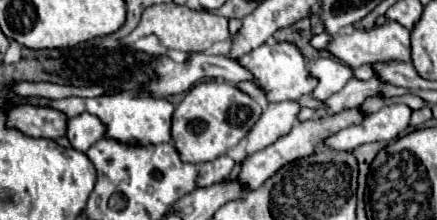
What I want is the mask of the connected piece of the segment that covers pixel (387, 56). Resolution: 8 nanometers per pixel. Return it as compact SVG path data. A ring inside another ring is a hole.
M384 22L382 26L374 26L372 30L352 30L336 38L332 36L332 42L328 44L326 52L344 60L352 68L362 64L376 64L376 62L412 62L410 30L398 26L398 22Z

